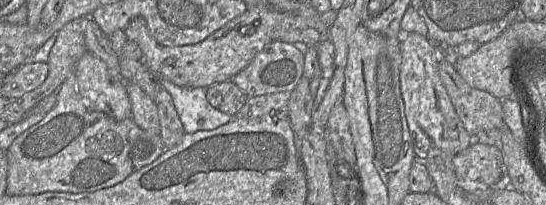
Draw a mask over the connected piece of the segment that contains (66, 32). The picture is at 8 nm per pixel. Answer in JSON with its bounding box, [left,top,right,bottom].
[17,18,88,113]

